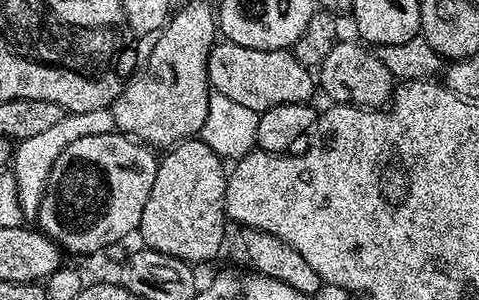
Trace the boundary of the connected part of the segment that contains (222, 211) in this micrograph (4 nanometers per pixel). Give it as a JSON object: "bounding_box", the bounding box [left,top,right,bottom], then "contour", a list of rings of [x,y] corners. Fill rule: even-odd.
{"bounding_box":[137,137,228,264],"contour":[[[197,137],[187,138],[161,155],[156,184],[148,192],[148,204],[144,204],[144,216],[140,216],[137,228],[145,249],[164,252],[191,264],[210,262],[221,252],[228,227],[228,170],[222,166],[225,166],[223,158]]]}

